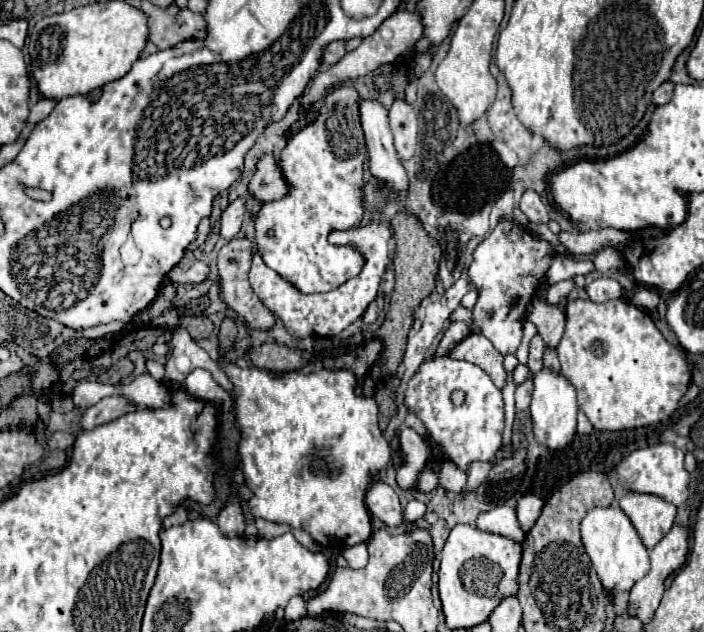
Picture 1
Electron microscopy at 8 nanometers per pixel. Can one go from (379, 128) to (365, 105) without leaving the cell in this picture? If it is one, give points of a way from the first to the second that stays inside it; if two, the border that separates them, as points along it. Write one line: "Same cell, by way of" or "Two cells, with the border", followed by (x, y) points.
Same cell, by way of (376, 117)

